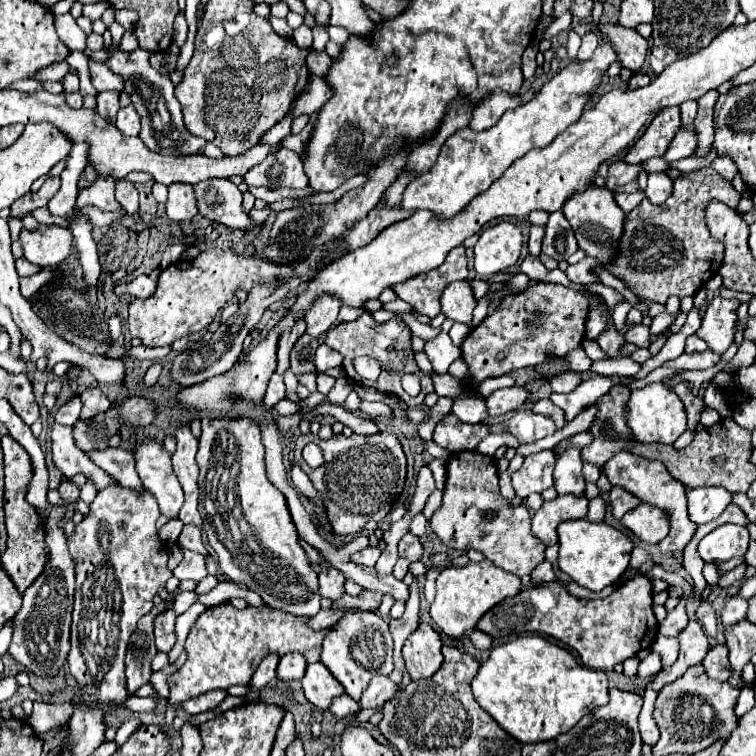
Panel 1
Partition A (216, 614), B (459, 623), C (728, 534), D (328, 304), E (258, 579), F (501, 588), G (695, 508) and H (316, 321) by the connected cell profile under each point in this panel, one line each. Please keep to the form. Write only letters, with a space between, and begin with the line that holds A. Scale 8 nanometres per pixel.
A
B F
C
D H
E
G

